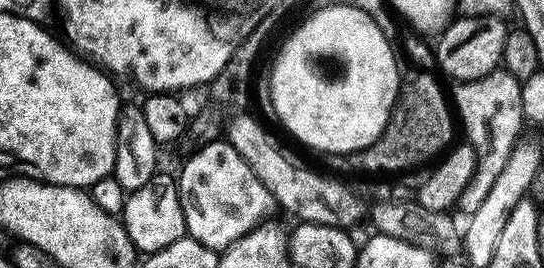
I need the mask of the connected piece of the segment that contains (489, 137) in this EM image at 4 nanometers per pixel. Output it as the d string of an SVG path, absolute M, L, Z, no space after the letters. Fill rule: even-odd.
M496 69L480 79L454 84L453 107L457 112L461 131L467 134L464 135L466 142L471 144L476 158L473 177L469 177L469 183L465 185L465 191L457 202L458 210L463 210L464 216L469 217L477 213L477 209L481 209L485 197L489 197L489 189L493 189L493 181L497 181L497 173L505 169L505 161L511 156L511 150L520 142L519 130L525 124L521 101L523 89L520 80L515 80L514 77L516 78L510 70Z

